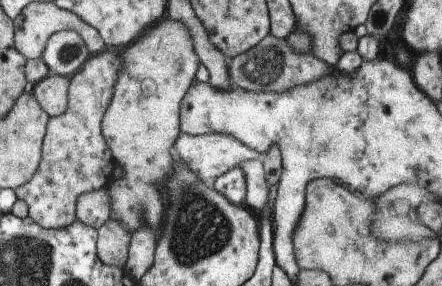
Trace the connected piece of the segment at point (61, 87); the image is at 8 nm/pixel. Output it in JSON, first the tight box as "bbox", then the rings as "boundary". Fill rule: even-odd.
{"bbox":[32,74,69,117],"boundary":[[[50,74],[34,85],[32,96],[50,117],[60,116],[66,110],[69,80],[69,76]]]}

